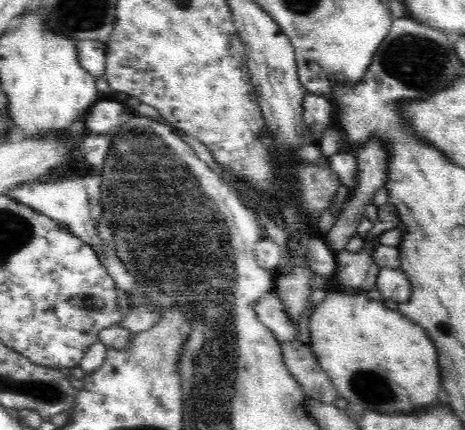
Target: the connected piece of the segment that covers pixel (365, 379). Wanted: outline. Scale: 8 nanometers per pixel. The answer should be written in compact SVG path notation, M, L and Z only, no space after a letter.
M334 291L325 300L315 305L310 316L310 347L319 366L327 372L331 383L335 385L338 396L347 402L363 407L366 411L381 414L391 412L412 413L423 407L439 403L439 370L437 370L437 350L427 338L426 331L411 322L397 310L383 306L377 300L369 300L366 294L352 294Z

